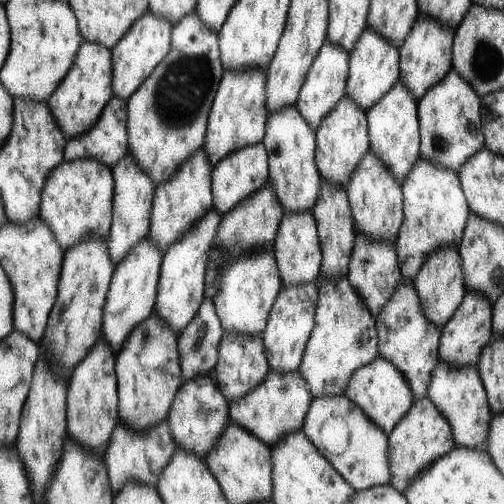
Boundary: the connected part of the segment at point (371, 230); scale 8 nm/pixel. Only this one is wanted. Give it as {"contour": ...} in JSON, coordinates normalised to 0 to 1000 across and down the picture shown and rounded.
{"contour":[[[738,294],[718,310],[710,329],[694,345],[694,361],[685,377],[694,403],[702,452],[742,476],[790,476],[790,458],[798,444],[800,381],[794,361],[782,345],[762,329],[762,321],[738,302]]]}

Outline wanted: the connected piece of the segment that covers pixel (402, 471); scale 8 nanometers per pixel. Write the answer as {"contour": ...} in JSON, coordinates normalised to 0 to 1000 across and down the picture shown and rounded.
{"contour":[[[849,788],[829,790],[770,863],[770,913],[774,913],[774,937],[778,937],[774,962],[790,976],[806,976],[806,968],[813,964],[813,956],[825,948],[829,937],[845,933],[861,913],[889,901],[901,887],[893,837],[873,821],[873,813],[861,806],[857,794]]]}

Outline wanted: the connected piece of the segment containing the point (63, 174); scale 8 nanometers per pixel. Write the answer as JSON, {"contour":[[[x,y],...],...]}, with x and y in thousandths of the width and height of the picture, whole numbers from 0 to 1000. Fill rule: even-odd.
{"contour":[[[163,313],[147,321],[123,319],[119,329],[111,329],[95,345],[83,393],[79,433],[95,442],[127,500],[179,468],[194,476],[212,472],[222,448],[226,393],[226,355],[214,329],[187,313]]]}

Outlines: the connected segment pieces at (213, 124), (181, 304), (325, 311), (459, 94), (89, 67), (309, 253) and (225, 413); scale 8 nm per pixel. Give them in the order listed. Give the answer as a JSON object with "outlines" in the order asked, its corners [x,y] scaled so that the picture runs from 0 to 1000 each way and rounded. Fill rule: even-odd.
{"outlines":[[[[484,135],[444,139],[429,194],[413,226],[413,250],[405,276],[405,298],[421,333],[448,310],[484,290],[500,290],[524,278],[528,262],[528,147],[530,135]]],[[[417,417],[323,504],[304,621],[313,623],[329,643],[337,643],[337,651],[349,663],[357,663],[377,643],[377,635],[407,593],[405,548],[413,528],[413,500],[421,496],[421,476],[429,472],[437,437],[440,437],[437,421]]],[[[688,548],[667,556],[639,556],[631,571],[625,641],[593,726],[599,750],[611,758],[621,790],[685,782],[702,734],[746,714],[750,659],[746,633],[722,607],[714,583],[694,567]]],[[[897,133],[897,139],[865,171],[857,171],[841,187],[841,194],[833,194],[833,202],[827,202],[835,270],[833,313],[845,313],[877,333],[913,345],[913,333],[929,321],[929,313],[962,292],[952,218],[954,194]]],[[[163,81],[135,147],[127,151],[127,159],[115,167],[107,187],[93,198],[131,278],[171,266],[194,242],[202,218],[226,188],[222,183],[222,131],[220,95],[210,95],[190,83]]],[[[567,417],[562,425],[542,488],[560,571],[623,560],[635,544],[641,512],[627,437],[623,437],[619,421],[593,423]]],[[[421,740],[417,744],[397,742],[381,754],[369,754],[361,760],[331,831],[349,889],[357,885],[369,897],[385,897],[389,905],[409,913],[409,901],[425,889],[425,881],[433,877],[433,869],[448,853],[448,841],[456,837],[452,794],[437,778],[433,762],[425,758]]]]}

